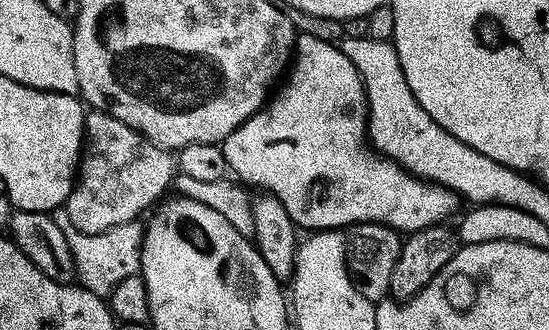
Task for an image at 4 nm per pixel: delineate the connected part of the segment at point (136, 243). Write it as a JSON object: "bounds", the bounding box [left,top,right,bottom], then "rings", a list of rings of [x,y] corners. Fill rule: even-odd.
{"bounds":[65,221,143,299],"rings":[[[140,221],[117,226],[113,230],[108,230],[106,234],[88,234],[69,224],[65,226],[65,235],[77,265],[80,285],[95,296],[108,299],[109,293],[115,288],[115,284],[119,284],[119,280],[127,280],[127,276],[140,271],[143,245],[143,226]]]}

